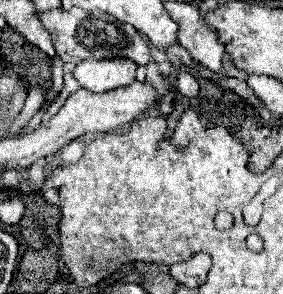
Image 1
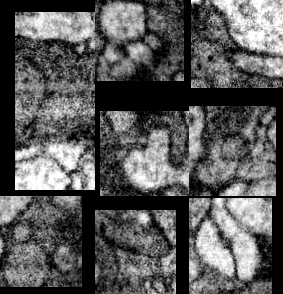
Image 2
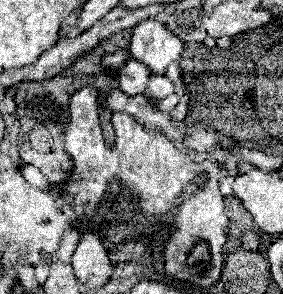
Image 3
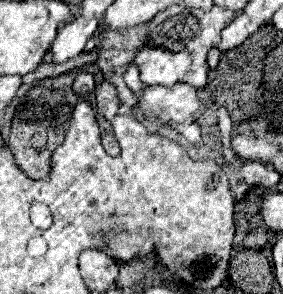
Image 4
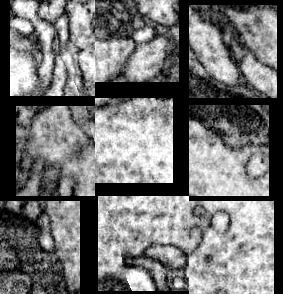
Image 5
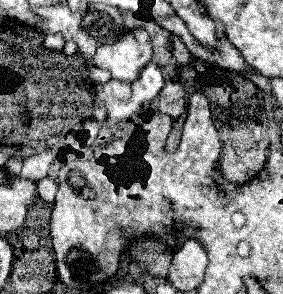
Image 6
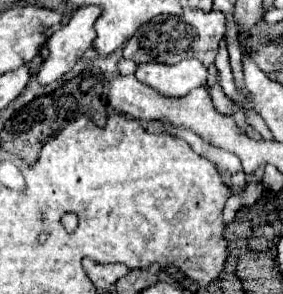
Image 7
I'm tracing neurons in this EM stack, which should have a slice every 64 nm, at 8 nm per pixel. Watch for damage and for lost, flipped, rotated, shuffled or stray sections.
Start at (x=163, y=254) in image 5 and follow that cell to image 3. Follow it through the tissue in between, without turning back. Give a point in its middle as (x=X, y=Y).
(x=89, y=262)

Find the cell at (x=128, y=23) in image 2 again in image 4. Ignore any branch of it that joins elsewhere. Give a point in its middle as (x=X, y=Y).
(x=158, y=68)

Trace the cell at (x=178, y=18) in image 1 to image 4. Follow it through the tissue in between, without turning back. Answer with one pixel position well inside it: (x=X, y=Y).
(x=70, y=41)

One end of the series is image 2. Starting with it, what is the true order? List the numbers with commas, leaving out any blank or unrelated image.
2, 3, 6, 4, 1, 7, 5

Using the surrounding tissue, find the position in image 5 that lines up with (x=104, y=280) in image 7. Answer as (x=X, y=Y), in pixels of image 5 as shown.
(x=177, y=264)

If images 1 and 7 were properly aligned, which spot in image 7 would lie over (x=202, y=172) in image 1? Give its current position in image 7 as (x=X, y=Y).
(x=90, y=174)

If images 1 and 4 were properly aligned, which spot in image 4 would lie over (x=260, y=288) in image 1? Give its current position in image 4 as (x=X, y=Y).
(x=32, y=290)

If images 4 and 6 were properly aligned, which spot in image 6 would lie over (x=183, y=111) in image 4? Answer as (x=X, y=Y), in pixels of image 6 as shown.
(x=99, y=111)

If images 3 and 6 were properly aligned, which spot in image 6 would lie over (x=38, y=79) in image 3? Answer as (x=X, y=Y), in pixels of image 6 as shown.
(x=244, y=79)

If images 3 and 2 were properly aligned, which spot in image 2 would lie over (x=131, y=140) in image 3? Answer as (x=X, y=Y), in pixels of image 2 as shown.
(x=156, y=153)

